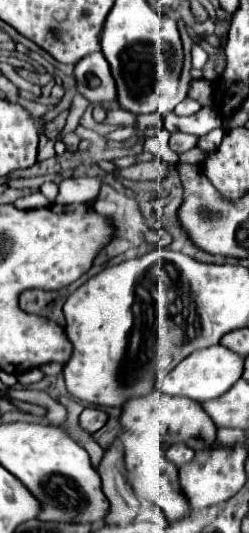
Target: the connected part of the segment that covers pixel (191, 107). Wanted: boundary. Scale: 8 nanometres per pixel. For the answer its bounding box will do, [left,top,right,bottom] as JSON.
[175,98,201,116]

